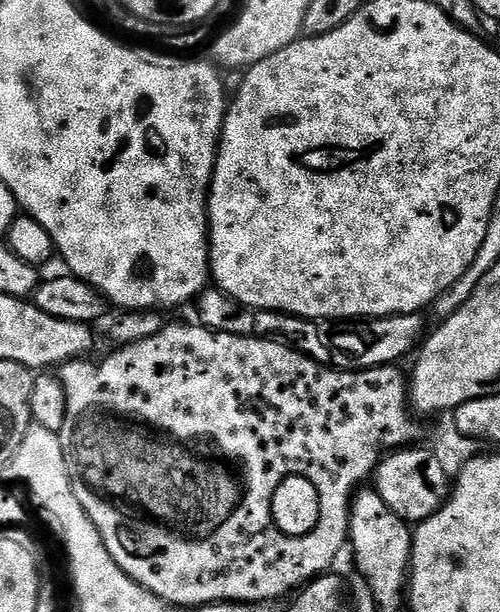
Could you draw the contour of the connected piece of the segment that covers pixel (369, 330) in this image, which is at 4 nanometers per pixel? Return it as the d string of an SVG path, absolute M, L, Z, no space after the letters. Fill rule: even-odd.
M414 314L411 316L366 316L356 320L322 320L317 336L321 339L326 354L330 356L328 359L342 370L393 366L401 362L397 360L403 359L409 351L412 353L418 347L426 331L421 319L420 315Z

